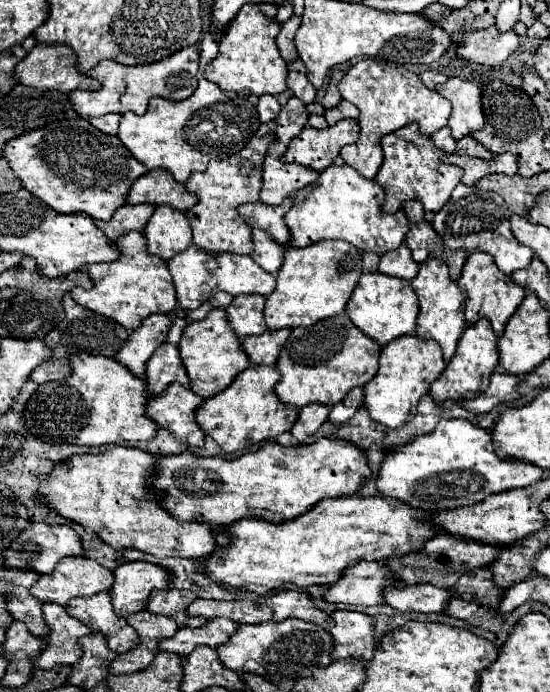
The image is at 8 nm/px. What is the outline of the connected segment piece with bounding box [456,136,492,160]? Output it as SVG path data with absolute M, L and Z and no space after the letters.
M466 136L458 142L456 146L456 154L466 154L466 156L476 156L476 158L482 158L482 160L490 160L492 158L492 152L488 152L484 146L480 146L474 138Z

